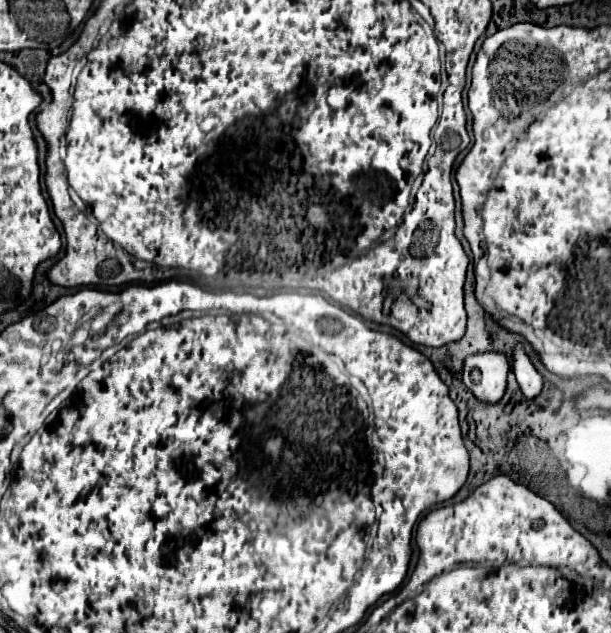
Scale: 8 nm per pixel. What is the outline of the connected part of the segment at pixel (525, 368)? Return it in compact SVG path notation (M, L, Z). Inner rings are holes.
M517 342L517 344L513 346L511 358L513 358L513 366L511 366L511 368L513 368L513 374L515 374L515 378L517 378L523 394L525 394L527 398L535 398L535 396L541 392L541 388L543 388L543 378L541 378L541 374L535 370L535 366L533 366L529 354L525 352L523 344Z

